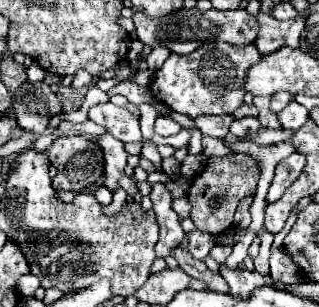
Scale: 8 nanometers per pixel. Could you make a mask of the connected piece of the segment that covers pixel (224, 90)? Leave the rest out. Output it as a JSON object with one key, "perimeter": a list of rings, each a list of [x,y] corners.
{"perimeter":[[[208,42],[186,56],[170,54],[162,68],[154,72],[150,90],[156,100],[190,118],[202,114],[234,114],[234,110],[244,102],[246,72],[260,60],[262,54],[254,44],[230,46],[226,42]]]}

